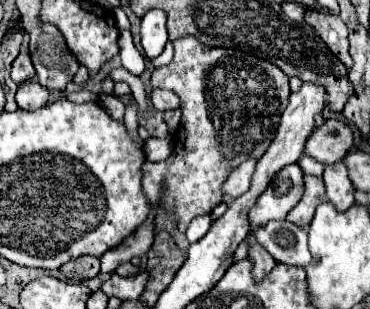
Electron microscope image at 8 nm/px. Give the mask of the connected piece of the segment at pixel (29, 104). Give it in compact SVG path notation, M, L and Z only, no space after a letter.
M24 82L16 92L16 104L22 110L40 110L46 106L50 92L38 82Z

